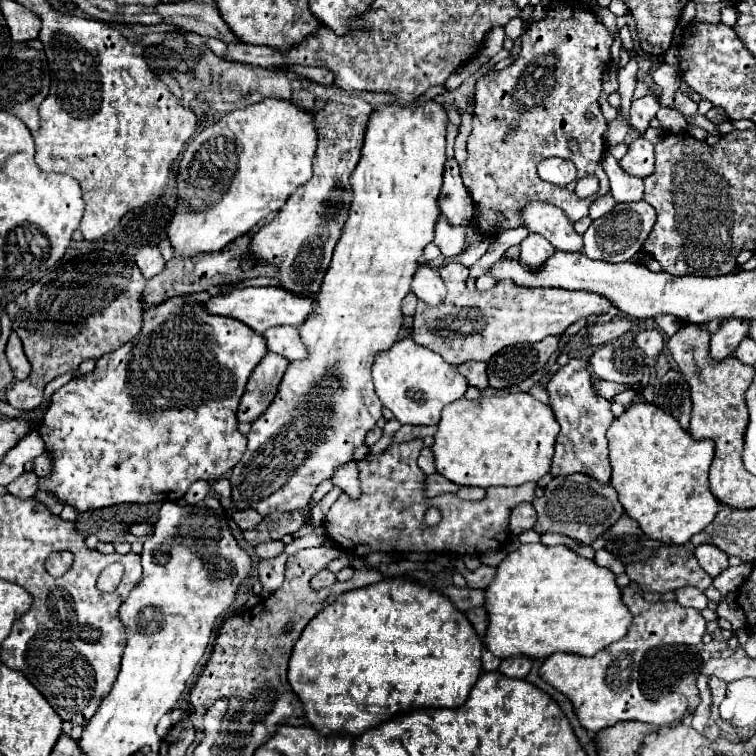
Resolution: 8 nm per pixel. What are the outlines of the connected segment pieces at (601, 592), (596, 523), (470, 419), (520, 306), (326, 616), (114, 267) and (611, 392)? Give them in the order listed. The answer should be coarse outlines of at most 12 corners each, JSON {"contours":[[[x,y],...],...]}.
{"contours":[[[520,545],[486,589],[500,659],[590,657],[634,619],[616,575]],[[554,477],[532,505],[534,531],[590,545],[624,515],[616,489]],[[518,391],[458,399],[434,435],[458,485],[538,481],[560,425]],[[446,263],[440,309],[418,303],[414,341],[448,363],[488,361],[614,309],[568,289],[468,291]],[[410,577],[342,593],[288,681],[320,733],[460,707],[482,641]],[[126,255],[56,263],[6,305],[32,365],[6,395],[138,335],[146,277]],[[600,380],[592,390],[609,401],[632,386]]]}

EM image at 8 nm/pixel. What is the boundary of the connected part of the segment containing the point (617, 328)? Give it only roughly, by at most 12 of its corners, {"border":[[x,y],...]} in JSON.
{"border":[[632,319],[596,323],[588,329],[588,343],[602,345],[632,329]]}

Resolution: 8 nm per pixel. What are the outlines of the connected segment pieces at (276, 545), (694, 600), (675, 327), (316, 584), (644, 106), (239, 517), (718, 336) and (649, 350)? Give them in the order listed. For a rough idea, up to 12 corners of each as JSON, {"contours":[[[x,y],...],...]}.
{"contours":[[[268,541],[256,547],[260,559],[276,557],[284,551],[282,541]],[[696,587],[676,591],[676,601],[698,611],[708,605],[706,595]],[[657,315],[654,321],[669,337],[681,327],[672,315]],[[328,569],[312,579],[314,589],[330,587],[336,583],[336,575]],[[654,93],[632,101],[630,125],[642,135],[660,109]],[[254,509],[236,511],[234,519],[242,529],[254,527],[262,515]],[[724,321],[710,339],[710,355],[730,357],[748,337],[748,321]],[[638,333],[636,345],[648,357],[660,355],[664,335]]]}

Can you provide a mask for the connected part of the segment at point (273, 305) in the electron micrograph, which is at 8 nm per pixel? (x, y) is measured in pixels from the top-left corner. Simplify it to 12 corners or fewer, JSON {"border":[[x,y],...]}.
{"border":[[282,287],[220,293],[208,313],[234,317],[256,333],[300,327],[316,295]]}

